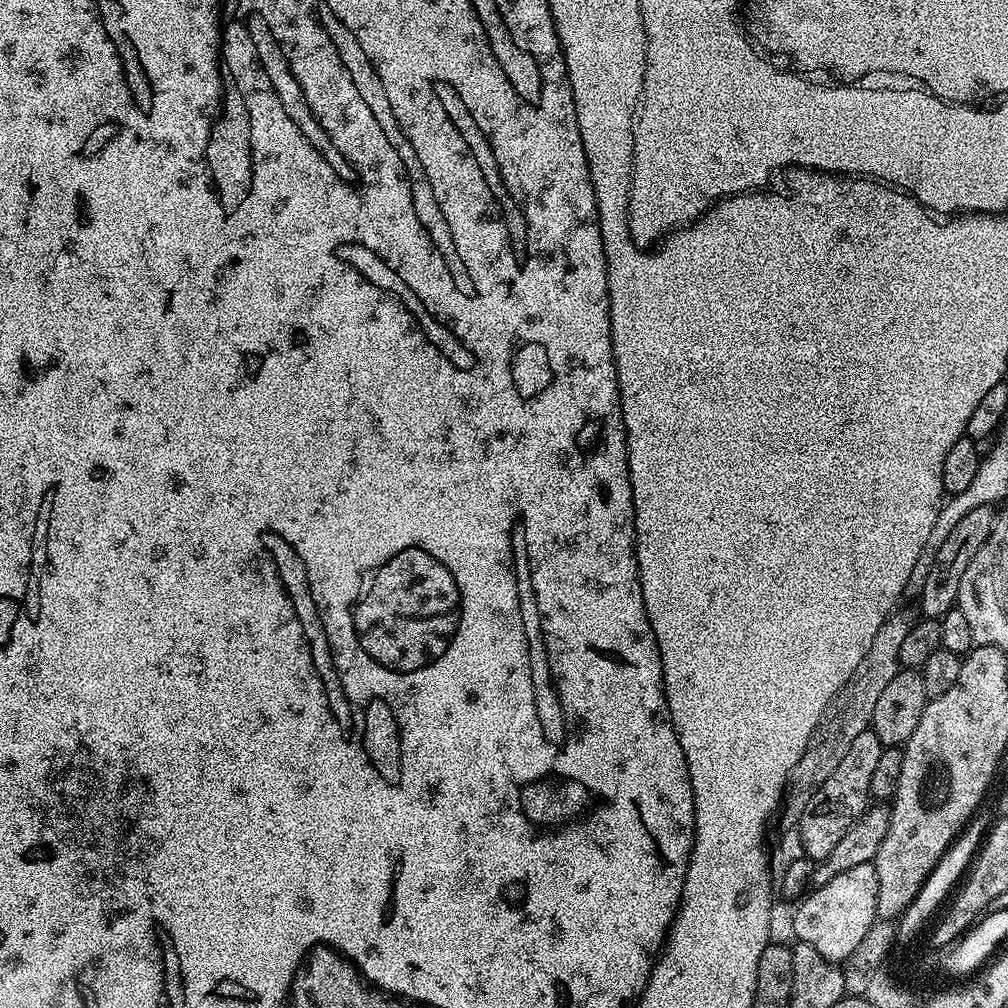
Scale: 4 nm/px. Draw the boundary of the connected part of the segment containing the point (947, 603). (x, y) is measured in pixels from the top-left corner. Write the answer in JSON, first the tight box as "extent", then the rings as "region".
{"extent":[918,506,997,618],"region":[[[978,506],[978,510],[970,510],[970,514],[962,517],[958,526],[954,526],[954,530],[950,530],[950,534],[946,534],[946,542],[942,542],[942,547],[934,558],[934,566],[930,566],[930,574],[926,574],[926,582],[918,597],[920,608],[924,611],[921,613],[925,617],[939,618],[949,612],[951,608],[957,607],[966,566],[970,566],[974,554],[978,554],[978,550],[982,550],[982,542],[986,542],[986,538],[990,538],[990,530],[994,530],[997,515],[995,507]]]}

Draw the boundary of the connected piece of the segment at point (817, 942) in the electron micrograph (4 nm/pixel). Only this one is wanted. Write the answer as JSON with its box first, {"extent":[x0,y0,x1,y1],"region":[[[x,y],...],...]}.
{"extent":[792,863,878,962],"region":[[[875,863],[853,866],[826,882],[826,886],[812,888],[809,896],[796,908],[792,916],[792,932],[797,941],[812,946],[822,958],[845,962],[861,944],[862,938],[877,922],[878,874]]]}

